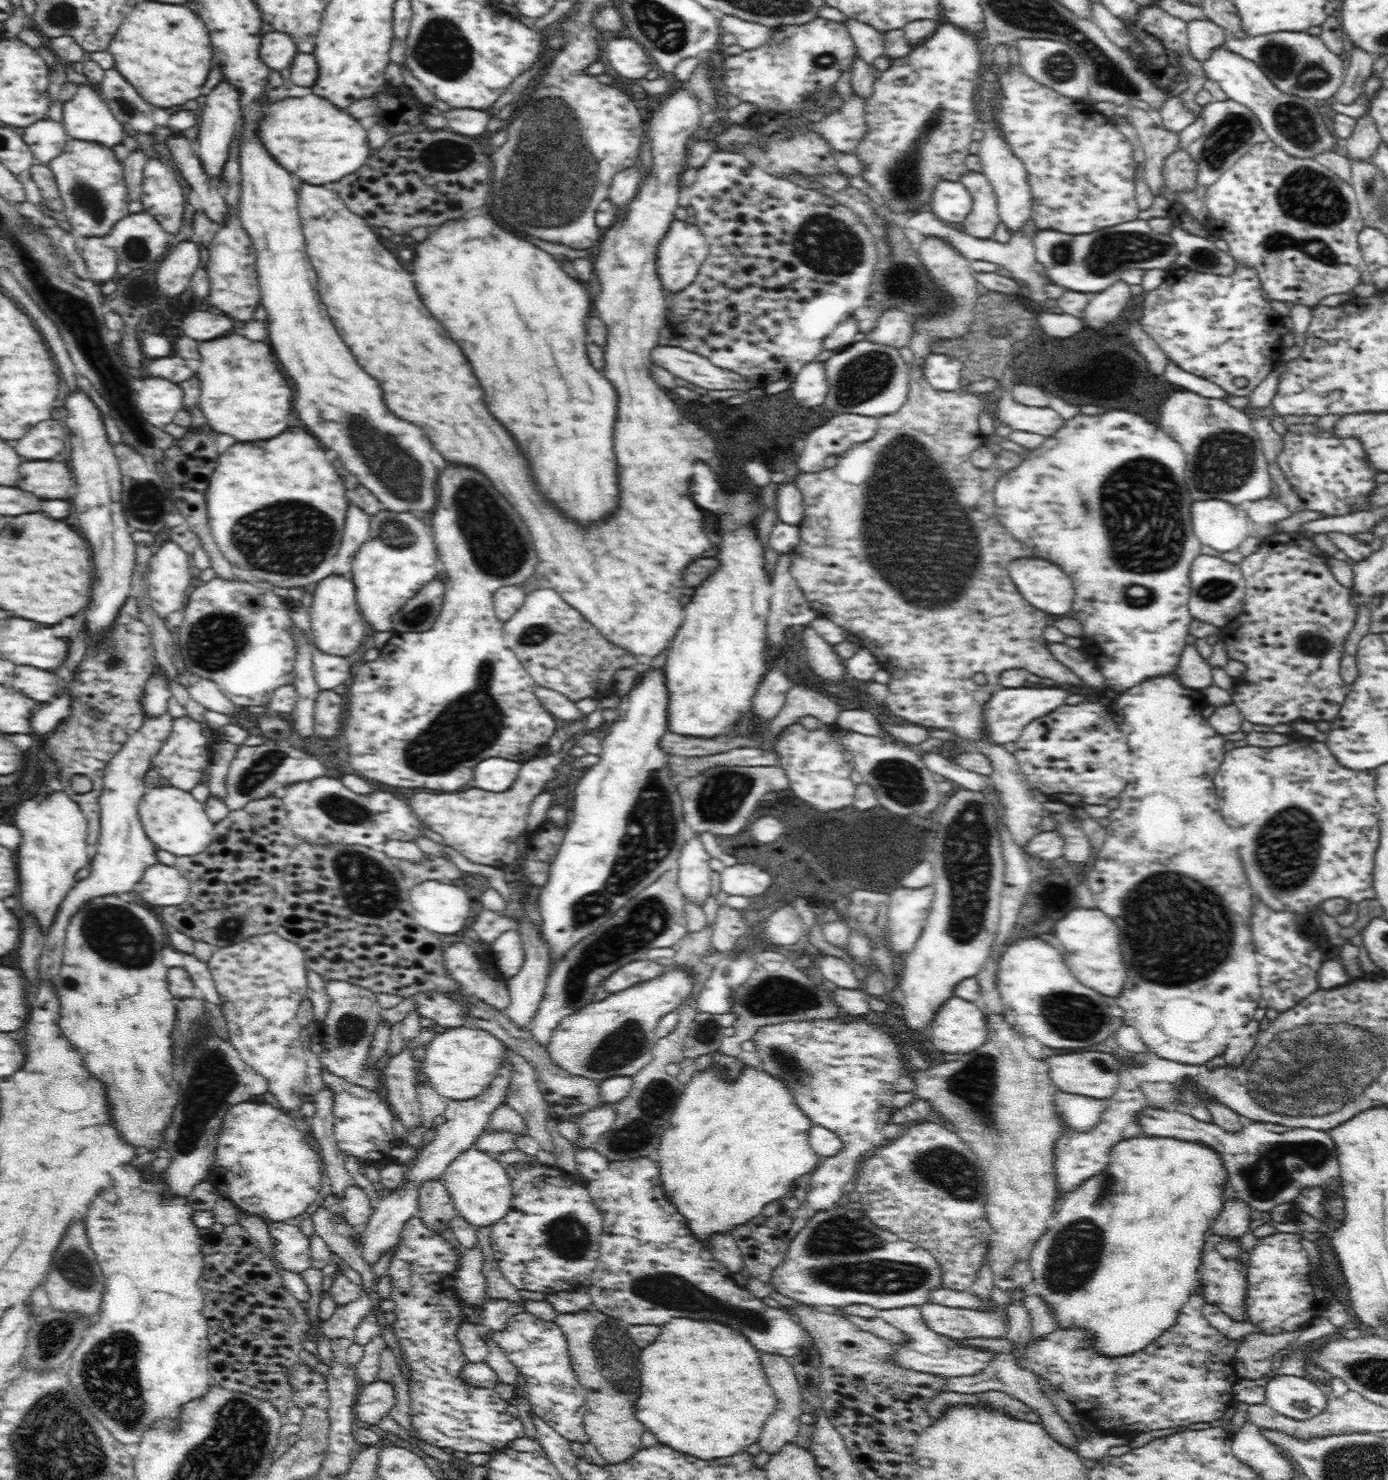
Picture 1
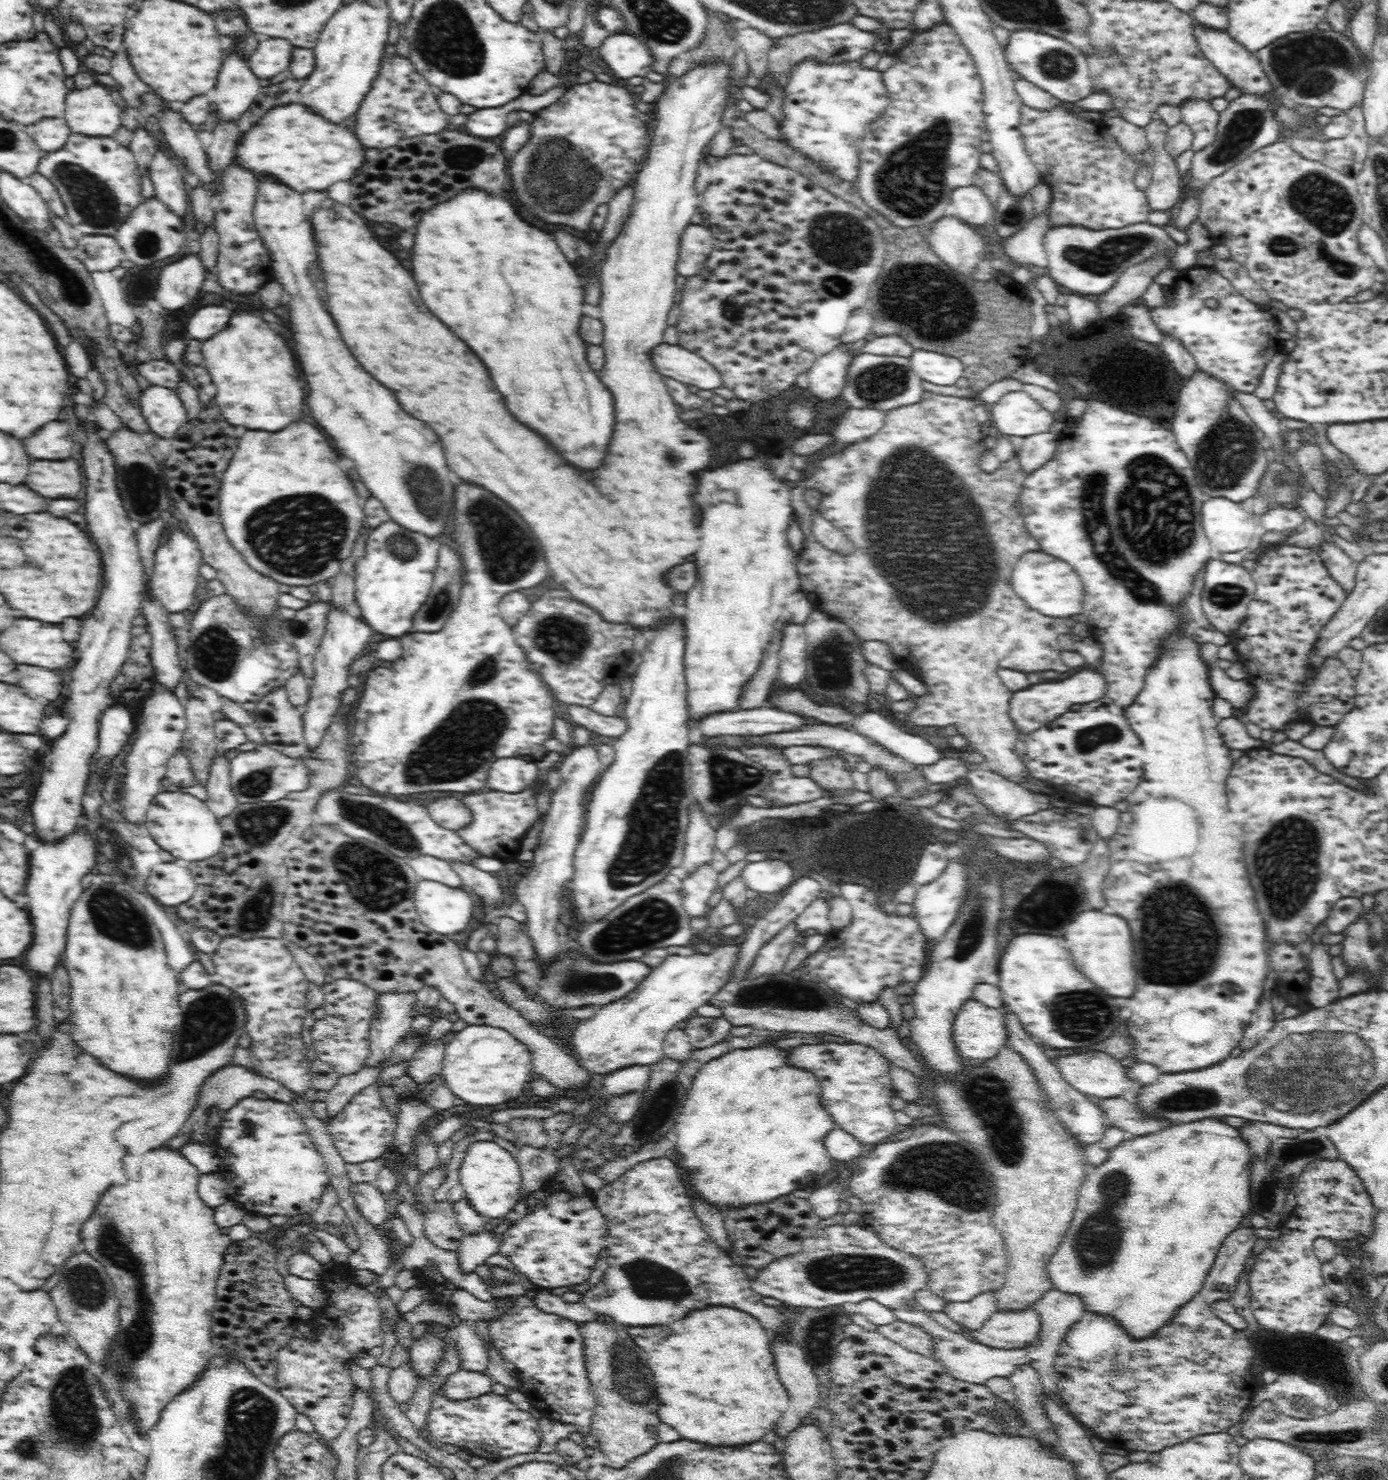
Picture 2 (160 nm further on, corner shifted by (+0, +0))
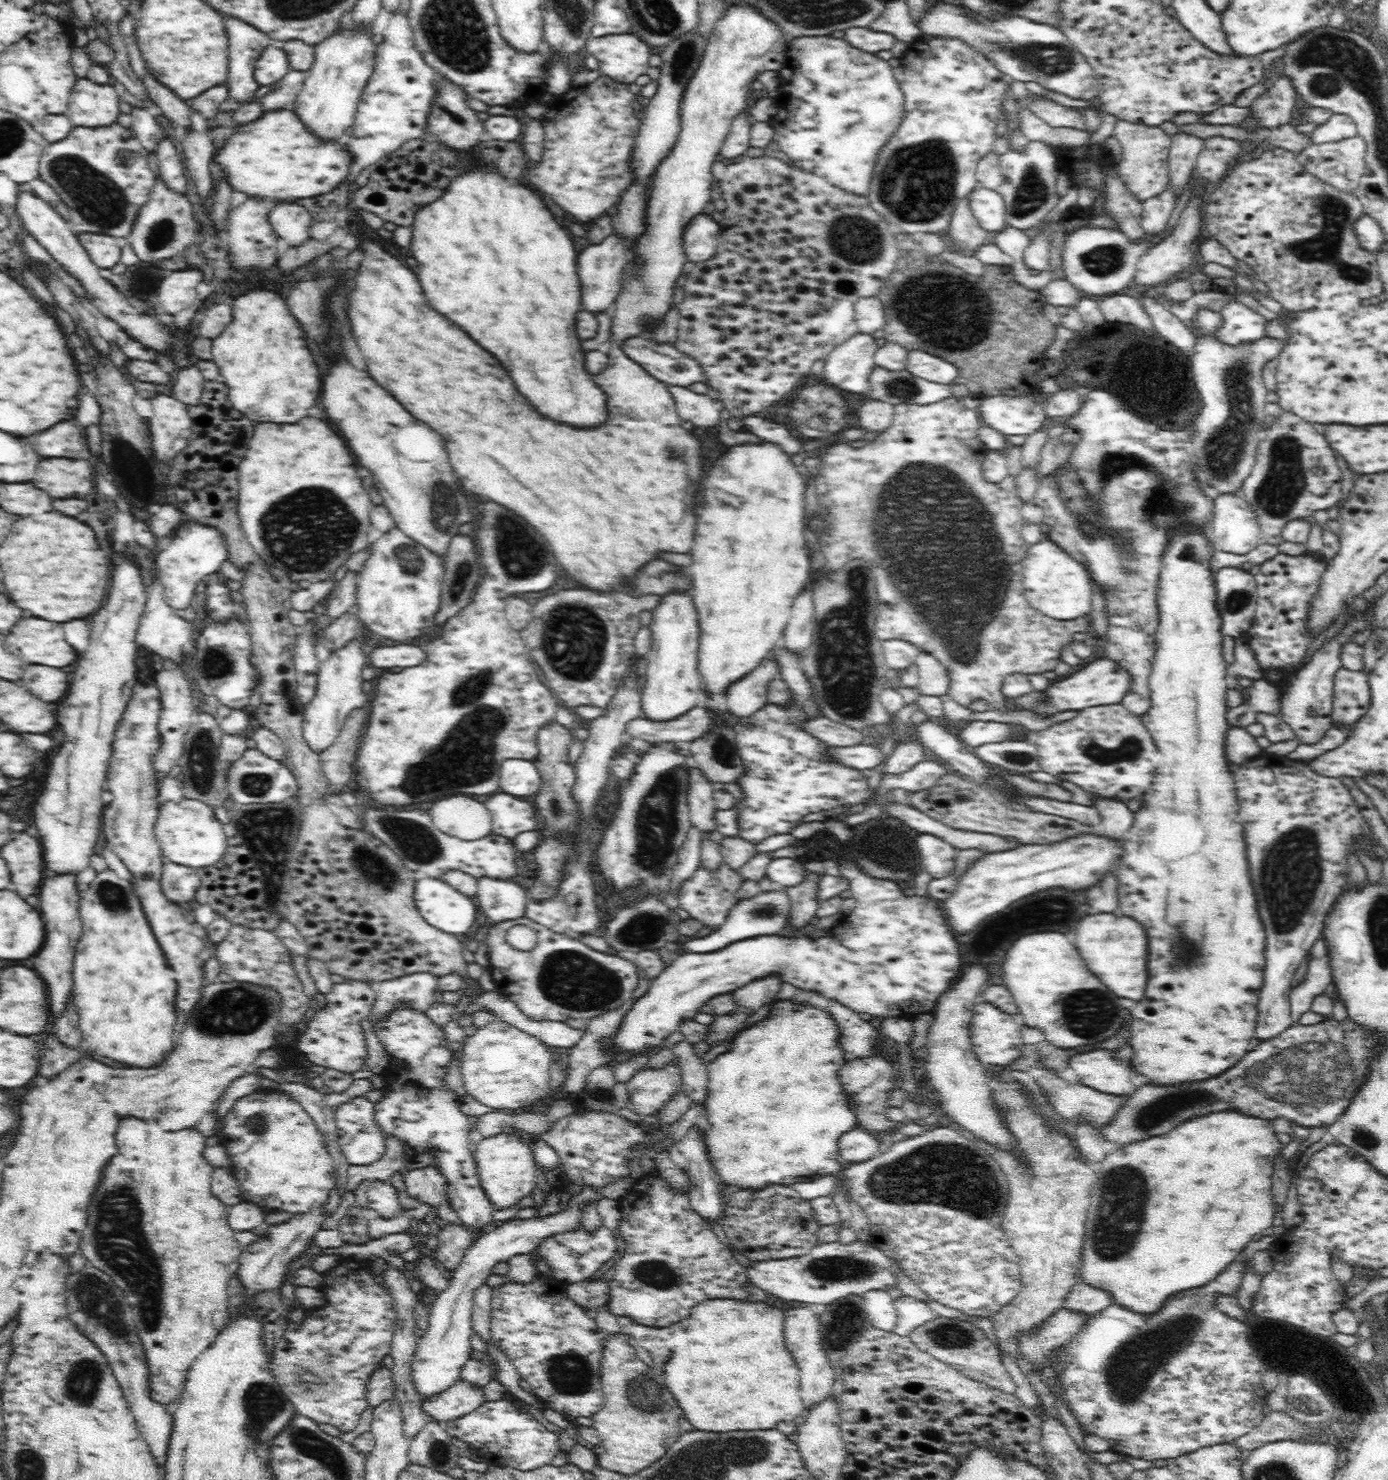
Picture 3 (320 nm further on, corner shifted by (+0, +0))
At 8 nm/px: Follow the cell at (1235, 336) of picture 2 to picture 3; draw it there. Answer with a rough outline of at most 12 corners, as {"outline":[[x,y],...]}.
{"outline":[[1226,304],[1215,337],[1226,344],[1266,338],[1266,320]]}

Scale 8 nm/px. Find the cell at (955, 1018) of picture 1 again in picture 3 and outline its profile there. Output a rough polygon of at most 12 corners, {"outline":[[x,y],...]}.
{"outline":[[974,1006],[972,1050],[989,1068],[1023,1056],[1021,1020]]}

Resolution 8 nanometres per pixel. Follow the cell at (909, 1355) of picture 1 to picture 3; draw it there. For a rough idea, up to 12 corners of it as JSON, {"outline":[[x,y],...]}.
{"outline":[[1079,1282],[1065,1307],[1094,1315],[1114,1303],[1111,1292]]}

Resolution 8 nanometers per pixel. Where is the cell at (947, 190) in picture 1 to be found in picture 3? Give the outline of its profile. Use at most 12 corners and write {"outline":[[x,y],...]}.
{"outline":[[980,186],[967,199],[984,230],[1008,226],[1000,191]]}

